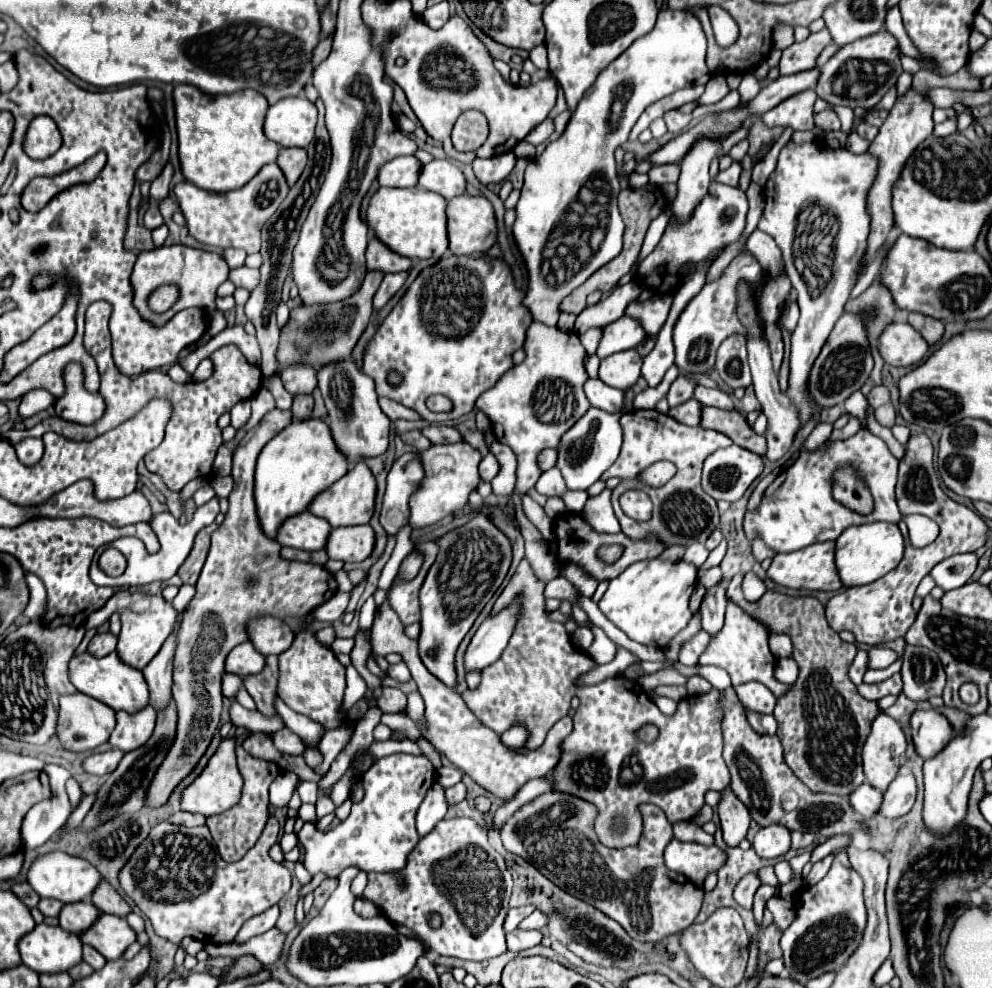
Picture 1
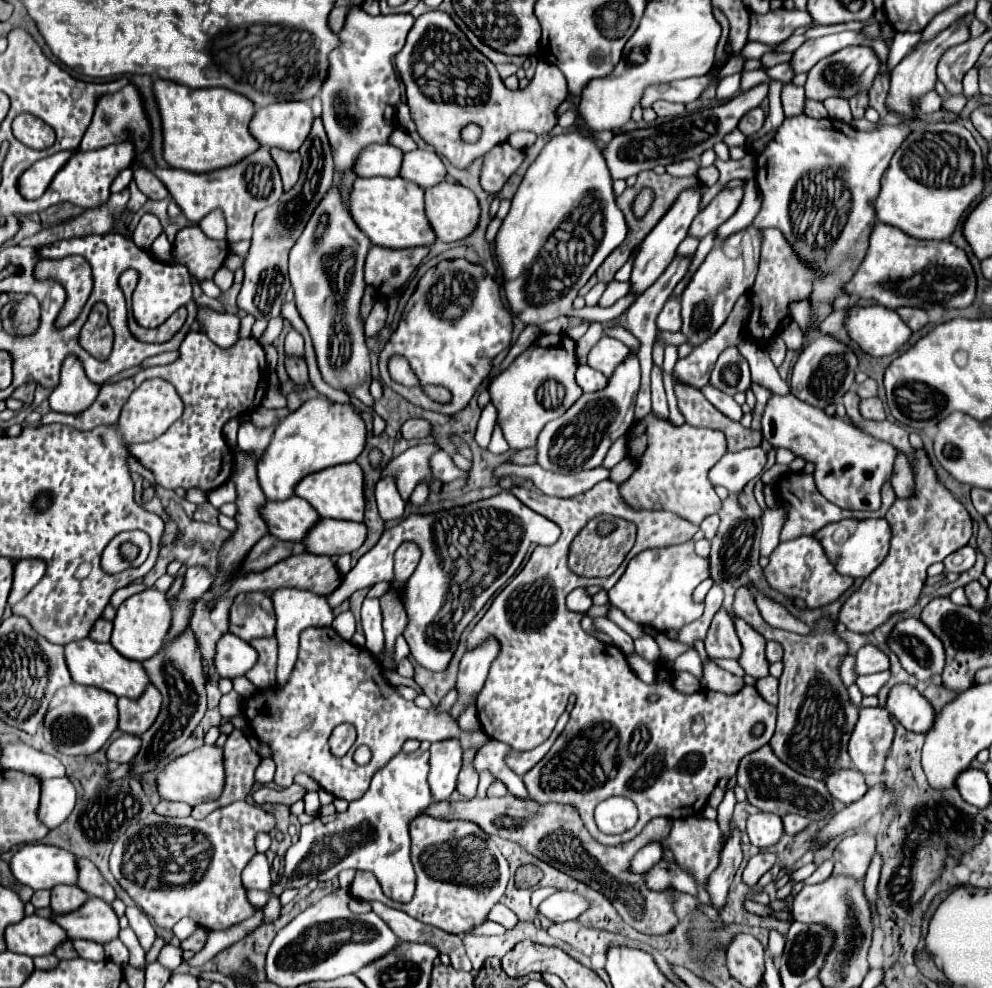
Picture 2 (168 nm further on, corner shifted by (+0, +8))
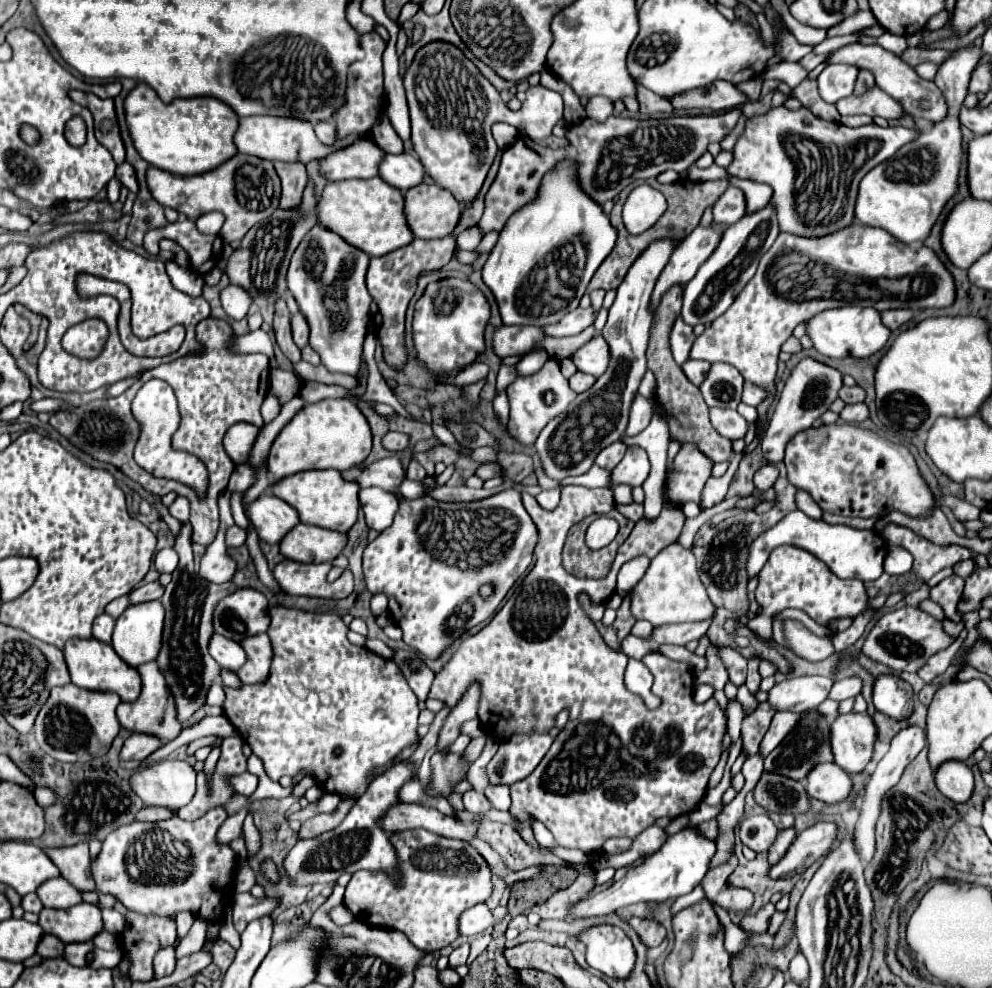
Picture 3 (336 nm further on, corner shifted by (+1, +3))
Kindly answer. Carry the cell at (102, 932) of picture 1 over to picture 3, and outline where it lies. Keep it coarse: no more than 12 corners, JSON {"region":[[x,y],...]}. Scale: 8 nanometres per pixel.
{"region":[[88,902],[44,908],[42,930],[64,944],[102,930],[100,908]]}

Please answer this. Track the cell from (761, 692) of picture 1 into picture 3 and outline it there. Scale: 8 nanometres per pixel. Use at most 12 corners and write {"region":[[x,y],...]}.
{"region":[[824,676],[788,678],[768,692],[776,710],[804,712],[828,698]]}

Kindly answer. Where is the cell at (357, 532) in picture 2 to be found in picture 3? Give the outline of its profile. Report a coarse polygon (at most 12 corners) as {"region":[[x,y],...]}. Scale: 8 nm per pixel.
{"region":[[296,524],[280,542],[294,562],[332,562],[346,534]]}

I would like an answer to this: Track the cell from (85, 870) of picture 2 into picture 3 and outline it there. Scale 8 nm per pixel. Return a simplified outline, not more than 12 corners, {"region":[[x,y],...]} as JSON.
{"region":[[88,844],[42,848],[80,892],[94,890]]}

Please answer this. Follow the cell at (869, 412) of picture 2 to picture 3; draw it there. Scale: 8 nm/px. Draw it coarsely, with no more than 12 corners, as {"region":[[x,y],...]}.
{"region":[[864,402],[840,412],[844,422],[858,424],[868,418]]}

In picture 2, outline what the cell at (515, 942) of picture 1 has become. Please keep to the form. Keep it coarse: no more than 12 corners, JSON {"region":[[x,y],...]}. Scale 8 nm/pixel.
{"region":[[501,903],[491,909],[489,919],[513,929],[519,921],[511,909]]}

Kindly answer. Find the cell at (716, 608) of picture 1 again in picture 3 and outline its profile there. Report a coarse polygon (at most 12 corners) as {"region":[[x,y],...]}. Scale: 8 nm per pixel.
{"region":[[720,648],[730,682],[742,686],[746,682],[746,658],[732,648]]}

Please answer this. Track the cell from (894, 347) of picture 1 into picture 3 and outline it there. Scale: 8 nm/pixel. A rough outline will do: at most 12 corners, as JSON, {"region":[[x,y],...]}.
{"region":[[844,306],[806,320],[830,358],[864,358],[890,338],[874,308]]}

